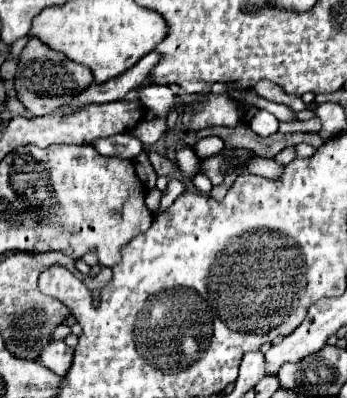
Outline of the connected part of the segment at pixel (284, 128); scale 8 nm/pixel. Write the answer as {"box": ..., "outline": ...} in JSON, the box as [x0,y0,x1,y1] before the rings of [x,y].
{"box":[278,118,320,134],"outline":[[[310,118],[310,120],[296,120],[296,122],[282,122],[278,132],[288,134],[288,132],[318,132],[320,130],[320,120]]]}

